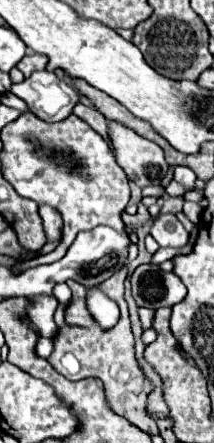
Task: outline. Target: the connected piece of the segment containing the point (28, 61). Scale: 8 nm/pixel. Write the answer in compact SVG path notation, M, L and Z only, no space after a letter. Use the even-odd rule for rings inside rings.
M28 54L28 56L24 56L24 58L18 62L16 68L20 68L22 74L28 78L34 70L44 70L46 64L48 64L48 58L46 58L46 56L42 56L42 54Z

